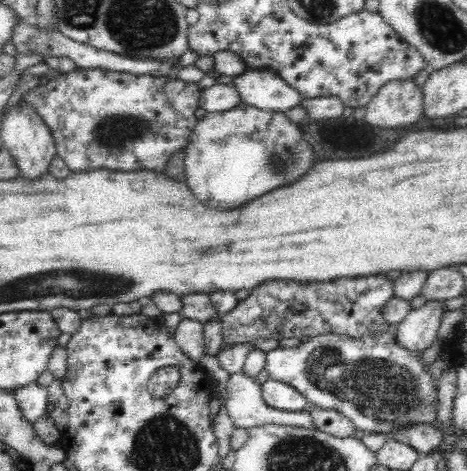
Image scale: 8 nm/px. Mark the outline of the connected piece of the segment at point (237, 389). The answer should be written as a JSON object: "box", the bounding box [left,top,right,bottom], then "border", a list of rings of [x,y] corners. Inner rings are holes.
{"box":[225,371,317,429],"border":[[[242,371],[231,375],[225,386],[225,408],[237,428],[254,429],[270,424],[317,429],[309,408],[299,414],[272,409],[261,398],[261,385]]]}

